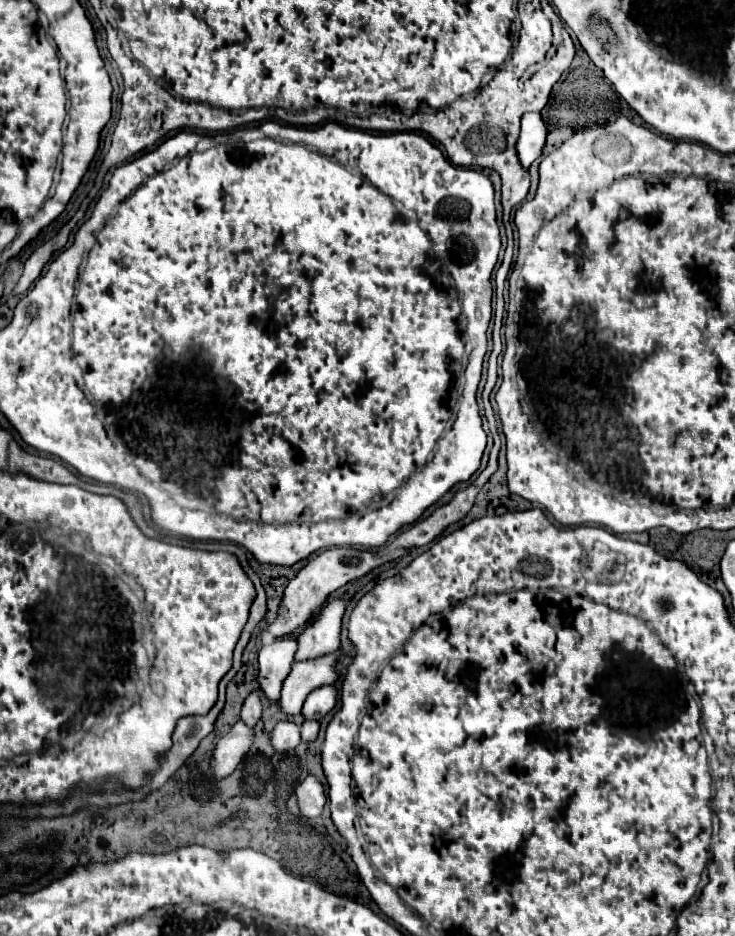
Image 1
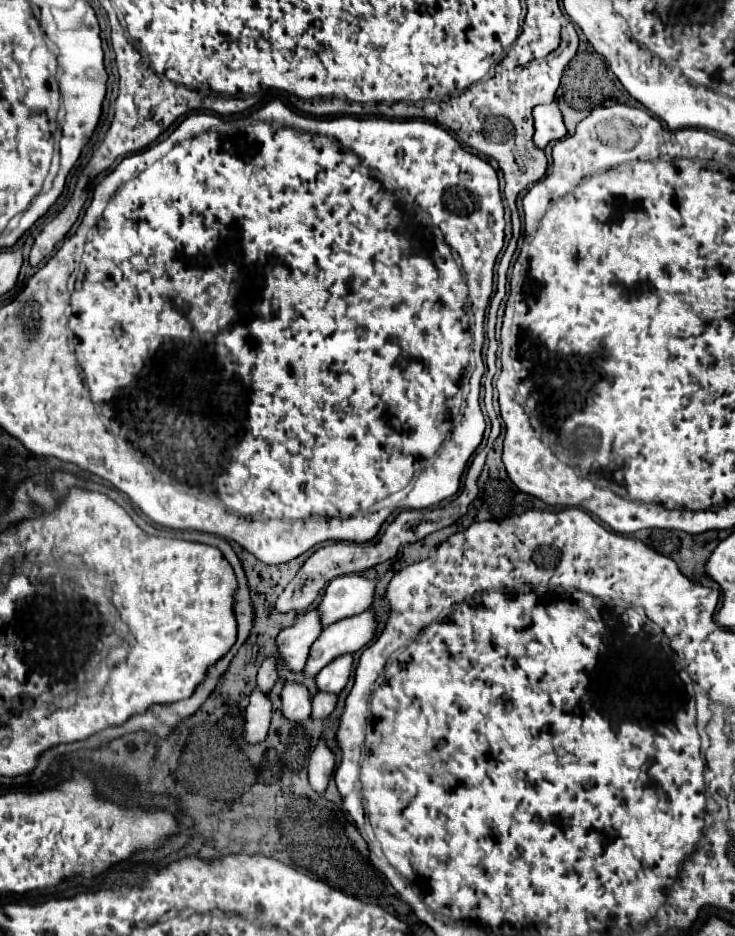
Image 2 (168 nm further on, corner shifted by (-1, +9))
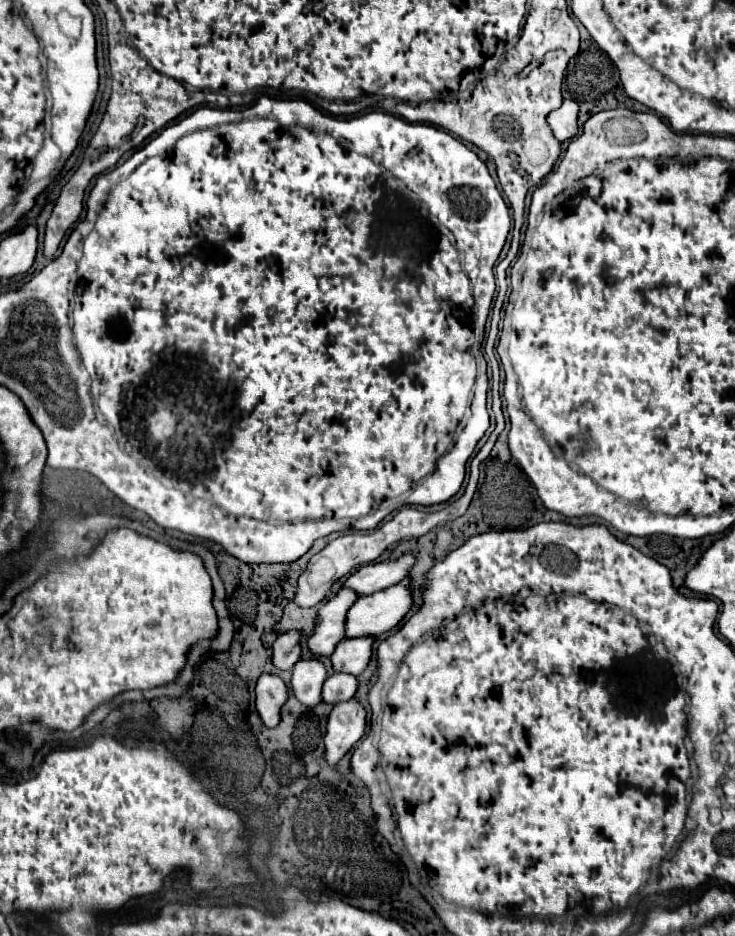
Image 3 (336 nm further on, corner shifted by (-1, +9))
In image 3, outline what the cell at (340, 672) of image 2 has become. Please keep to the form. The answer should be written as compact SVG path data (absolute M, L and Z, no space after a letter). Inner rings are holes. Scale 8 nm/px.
M353 637L337 645L331 655L331 665L335 671L361 675L371 661L371 647L377 637Z

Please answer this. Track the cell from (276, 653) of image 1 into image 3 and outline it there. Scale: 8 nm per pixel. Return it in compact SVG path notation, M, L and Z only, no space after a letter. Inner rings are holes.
M341 589L333 599L329 599L319 611L321 621L315 625L315 635L307 639L307 645L317 655L331 655L335 645L345 637L347 609L359 599L353 589Z

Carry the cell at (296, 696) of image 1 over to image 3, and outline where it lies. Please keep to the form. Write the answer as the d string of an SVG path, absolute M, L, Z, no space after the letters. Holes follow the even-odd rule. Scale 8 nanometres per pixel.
M409 577L391 585L389 589L359 597L359 601L349 609L345 637L387 633L399 625L399 621L409 613L411 607L413 595Z

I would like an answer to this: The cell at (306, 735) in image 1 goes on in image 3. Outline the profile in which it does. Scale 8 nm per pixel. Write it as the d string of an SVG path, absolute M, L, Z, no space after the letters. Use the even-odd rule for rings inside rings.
M333 673L323 685L325 703L341 703L351 699L359 689L359 677L347 673Z

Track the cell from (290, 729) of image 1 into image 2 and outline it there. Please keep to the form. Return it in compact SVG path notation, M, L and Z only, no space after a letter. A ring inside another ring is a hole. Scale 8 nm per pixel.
M287 683L281 691L281 713L291 723L303 723L311 715L311 697L305 685Z

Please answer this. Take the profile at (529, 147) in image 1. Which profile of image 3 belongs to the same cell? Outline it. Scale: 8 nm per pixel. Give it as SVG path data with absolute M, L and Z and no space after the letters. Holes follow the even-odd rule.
M565 99L559 109L549 113L547 121L549 121L555 137L559 141L567 141L567 139L573 139L579 133L577 117L579 117L579 105L571 99Z

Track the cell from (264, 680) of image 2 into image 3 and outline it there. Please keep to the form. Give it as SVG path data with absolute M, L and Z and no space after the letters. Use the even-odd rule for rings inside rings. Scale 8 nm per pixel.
M291 629L277 637L273 643L273 665L277 669L293 669L293 665L301 659L301 631Z

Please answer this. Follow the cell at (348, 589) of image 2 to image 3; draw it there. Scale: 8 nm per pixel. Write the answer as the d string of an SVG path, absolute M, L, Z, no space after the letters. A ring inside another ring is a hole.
M403 553L393 563L369 563L369 565L363 565L359 571L355 571L347 579L345 587L357 591L361 597L371 595L371 593L375 593L379 589L385 589L385 587L395 585L401 579L405 579L415 561L417 561L415 553Z

